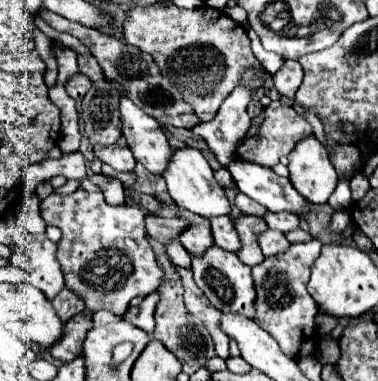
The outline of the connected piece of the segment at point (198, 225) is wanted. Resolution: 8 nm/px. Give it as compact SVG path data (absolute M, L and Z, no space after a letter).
M181 208L181 218L189 218L191 226L179 236L179 242L183 244L183 248L191 254L191 256L201 256L205 254L205 250L209 250L213 246L213 236L211 236L211 226L209 220L199 218L187 210Z

